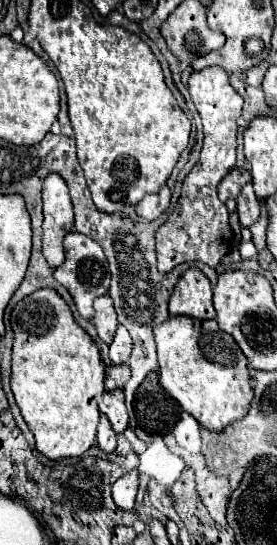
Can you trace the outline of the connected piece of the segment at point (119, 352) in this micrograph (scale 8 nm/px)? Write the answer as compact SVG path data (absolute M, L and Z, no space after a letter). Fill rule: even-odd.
M119 326L117 334L115 334L115 340L109 346L111 364L125 364L131 356L131 348L133 348L133 344L131 344L129 332L125 330L125 326Z

